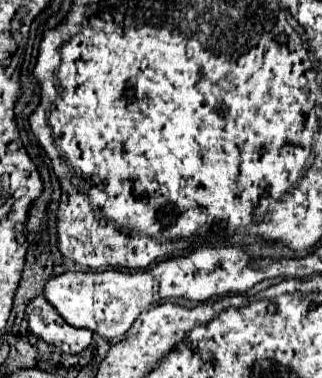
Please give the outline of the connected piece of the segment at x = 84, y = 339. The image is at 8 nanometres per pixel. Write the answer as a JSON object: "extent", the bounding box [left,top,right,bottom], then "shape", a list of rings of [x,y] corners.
{"extent":[27,295,91,354],"shape":[[[40,295],[33,302],[41,302],[31,310],[31,302],[27,306],[27,320],[33,334],[43,338],[47,344],[59,346],[67,354],[77,354],[91,344],[91,330],[69,326],[61,314]]]}

